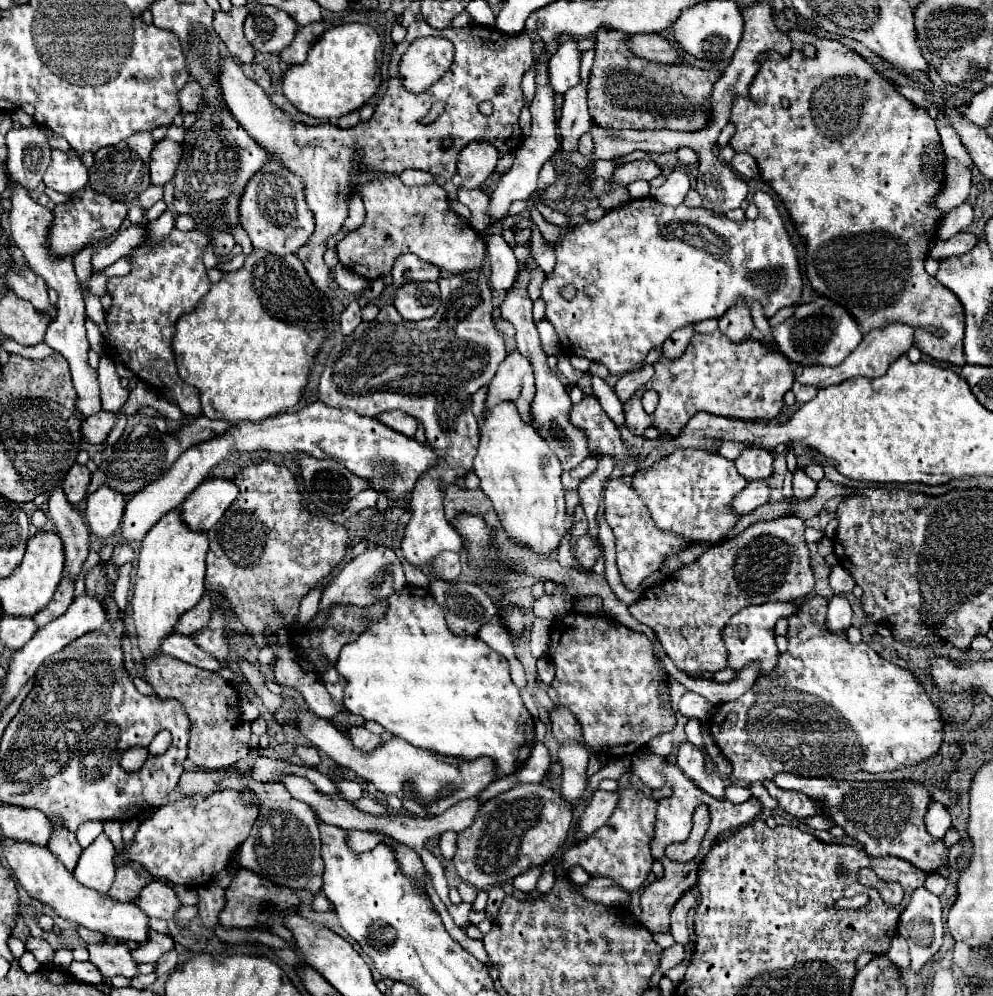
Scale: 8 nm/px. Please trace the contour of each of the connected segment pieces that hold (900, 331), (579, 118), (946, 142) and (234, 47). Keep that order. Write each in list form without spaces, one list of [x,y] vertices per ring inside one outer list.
[[[890,323],[886,329],[876,329],[872,333],[868,333],[860,345],[836,367],[824,367],[824,365],[814,365],[814,367],[802,367],[802,365],[794,365],[796,369],[796,381],[800,383],[806,383],[806,385],[814,385],[818,389],[824,389],[824,387],[830,387],[830,385],[840,385],[848,379],[856,379],[856,377],[868,377],[868,379],[874,379],[874,377],[880,377],[888,371],[892,359],[898,359],[902,353],[906,353],[910,347],[912,347],[912,335],[914,335],[914,329],[904,325],[904,323]]]
[[[586,83],[572,87],[568,93],[564,93],[564,107],[558,121],[560,133],[562,133],[562,149],[564,151],[576,151],[578,137],[584,135],[592,127],[592,119],[586,105]]]
[[[948,123],[942,125],[938,133],[946,153],[946,171],[944,171],[946,179],[942,193],[936,197],[936,205],[942,209],[942,213],[948,213],[968,199],[972,179],[972,159],[966,147],[960,143],[956,131]]]
[[[232,7],[228,13],[218,11],[214,15],[214,29],[220,35],[220,39],[226,43],[230,55],[238,57],[242,63],[252,63],[254,61],[254,49],[246,41],[242,25],[248,15],[246,7]]]

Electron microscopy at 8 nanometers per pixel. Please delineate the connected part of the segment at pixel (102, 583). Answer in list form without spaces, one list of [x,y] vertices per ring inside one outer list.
[[[100,565],[92,567],[86,573],[84,583],[86,583],[86,593],[96,595],[96,599],[100,599],[100,603],[104,603],[104,599],[108,597],[108,579],[106,579],[106,573],[100,571]]]

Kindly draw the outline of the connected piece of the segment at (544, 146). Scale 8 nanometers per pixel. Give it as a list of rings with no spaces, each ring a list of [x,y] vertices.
[[[548,59],[542,61],[536,67],[536,95],[530,103],[530,113],[532,113],[532,131],[528,137],[522,139],[520,147],[514,151],[514,165],[512,169],[498,181],[494,191],[490,191],[490,205],[488,205],[488,215],[492,219],[492,225],[502,223],[508,217],[508,209],[514,201],[518,199],[528,199],[536,191],[536,181],[542,165],[546,159],[550,159],[558,149],[558,131],[556,131],[556,117],[554,117],[554,91],[548,87]]]

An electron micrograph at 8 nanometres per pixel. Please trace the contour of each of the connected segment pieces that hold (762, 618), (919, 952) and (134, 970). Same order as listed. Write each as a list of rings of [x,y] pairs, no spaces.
[[[770,601],[764,605],[750,605],[744,607],[742,611],[738,611],[736,615],[732,615],[728,619],[728,623],[722,627],[722,641],[726,645],[728,651],[728,667],[734,673],[740,673],[748,663],[758,663],[758,675],[770,675],[774,671],[774,667],[778,665],[780,659],[780,651],[776,647],[776,633],[774,633],[774,625],[778,619],[786,619],[788,615],[796,615],[798,605],[796,603],[780,603],[780,601]]]
[[[924,887],[912,893],[912,899],[900,915],[900,933],[910,947],[910,969],[918,975],[942,945],[942,905],[936,895]]]
[[[96,943],[88,945],[90,951],[90,963],[96,965],[96,969],[102,973],[104,979],[110,977],[126,977],[134,979],[138,975],[138,963],[130,955],[130,947],[126,943],[110,945],[110,943]]]

